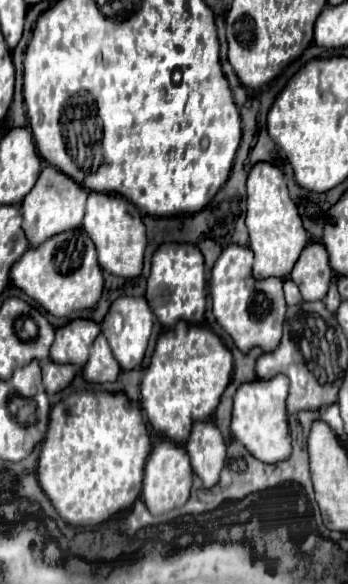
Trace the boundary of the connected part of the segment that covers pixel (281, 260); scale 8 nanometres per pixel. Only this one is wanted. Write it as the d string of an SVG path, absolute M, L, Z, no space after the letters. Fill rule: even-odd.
M258 162L248 174L248 198L246 198L246 228L250 234L250 250L254 252L254 278L286 278L292 272L302 248L308 244L308 234L302 228L298 208L288 196L284 174L272 162Z

